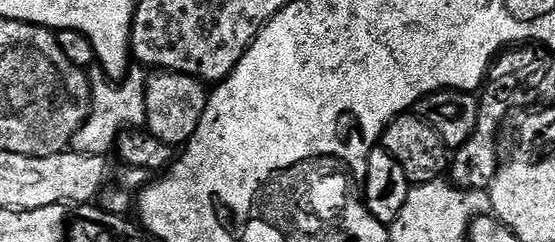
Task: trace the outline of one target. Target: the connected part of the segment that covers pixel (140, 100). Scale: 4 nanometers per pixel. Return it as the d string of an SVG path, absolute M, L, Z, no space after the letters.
M99 67L87 70L86 76L92 84L92 110L84 121L84 126L72 137L71 152L81 153L83 157L104 157L112 153L114 146L125 130L135 130L146 122L146 84L145 74L129 71L119 79L108 76Z

